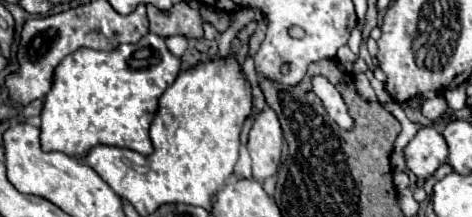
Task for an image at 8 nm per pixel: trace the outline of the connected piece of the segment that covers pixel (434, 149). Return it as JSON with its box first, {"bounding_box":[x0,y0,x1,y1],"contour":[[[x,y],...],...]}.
{"bounding_box":[405,127,449,187],"contour":[[[423,127],[405,147],[407,167],[417,175],[417,187],[423,187],[425,181],[443,165],[447,163],[449,147],[445,137],[433,129]]]}

